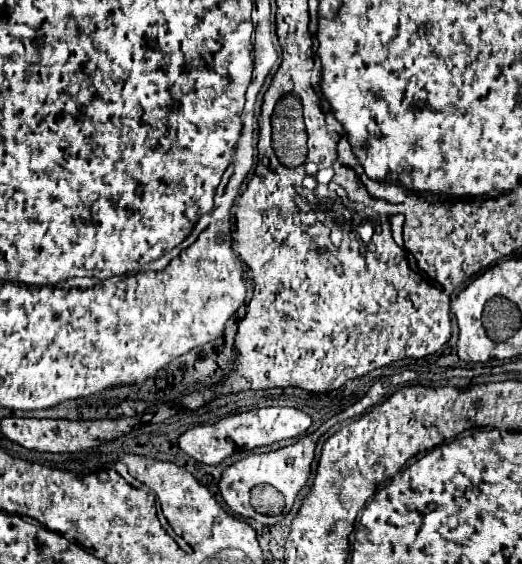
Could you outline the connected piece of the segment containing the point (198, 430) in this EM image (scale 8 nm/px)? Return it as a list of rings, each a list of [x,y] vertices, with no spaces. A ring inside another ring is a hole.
[[[258,408],[258,410],[244,412],[244,414],[226,416],[220,422],[210,424],[210,426],[194,426],[194,428],[186,430],[180,436],[180,448],[194,460],[216,466],[240,448],[254,450],[254,448],[268,446],[268,444],[274,444],[280,440],[296,438],[296,436],[304,434],[310,428],[310,424],[312,424],[310,416],[296,408]]]

